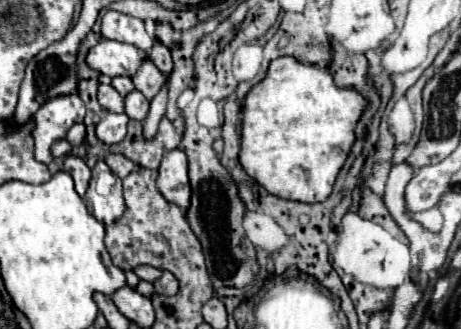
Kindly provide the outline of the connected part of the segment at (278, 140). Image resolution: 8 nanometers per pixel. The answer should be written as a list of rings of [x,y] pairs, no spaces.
[[[290,55],[278,57],[270,63],[266,77],[246,95],[240,131],[240,163],[254,181],[258,181],[266,191],[280,199],[302,203],[326,201],[334,189],[340,169],[352,151],[356,141],[354,129],[366,109],[368,101],[364,95],[354,87],[340,87],[328,69],[314,67],[312,63],[302,63]]]

